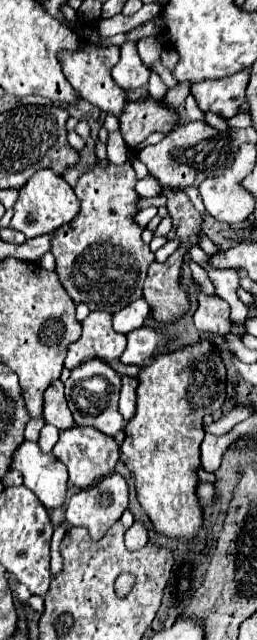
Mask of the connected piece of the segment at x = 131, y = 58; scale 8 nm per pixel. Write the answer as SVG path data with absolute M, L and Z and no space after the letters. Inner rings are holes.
M135 43L121 45L121 59L113 67L113 79L123 89L137 89L137 87L147 85L149 69L139 59Z

